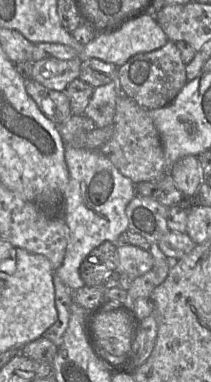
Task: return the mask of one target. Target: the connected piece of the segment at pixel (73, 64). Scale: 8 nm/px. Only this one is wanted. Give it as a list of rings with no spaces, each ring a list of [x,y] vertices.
[[[80,55],[71,60],[45,58],[33,62],[31,78],[48,89],[65,91],[69,83],[79,77],[81,64]]]

